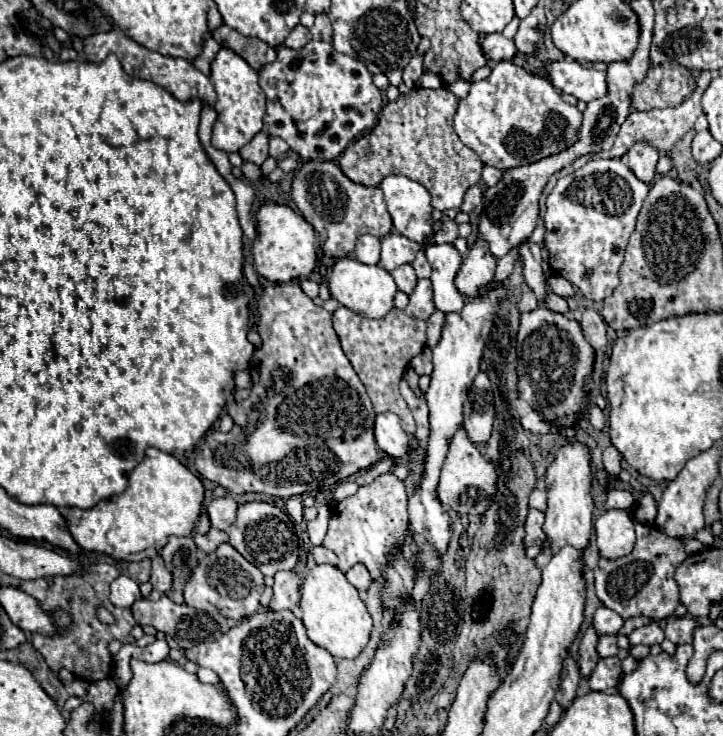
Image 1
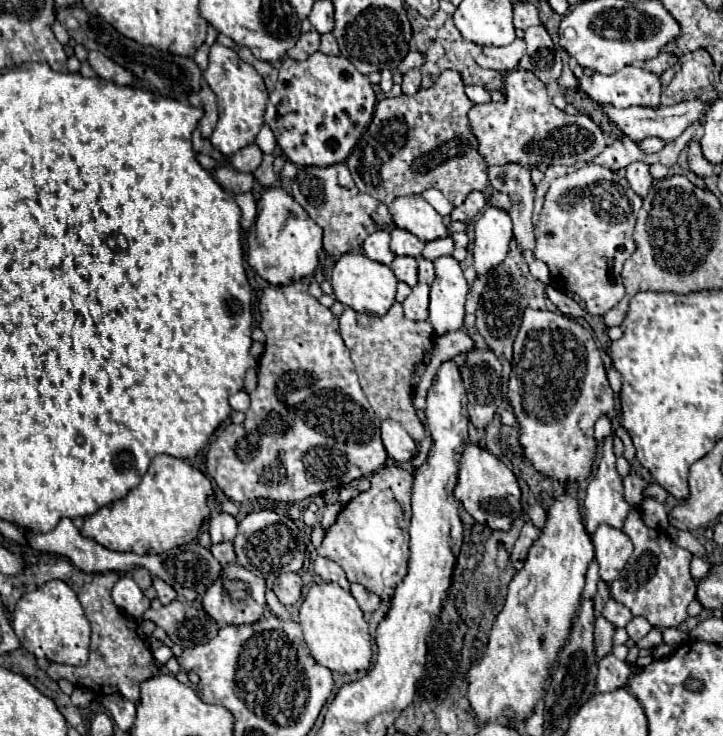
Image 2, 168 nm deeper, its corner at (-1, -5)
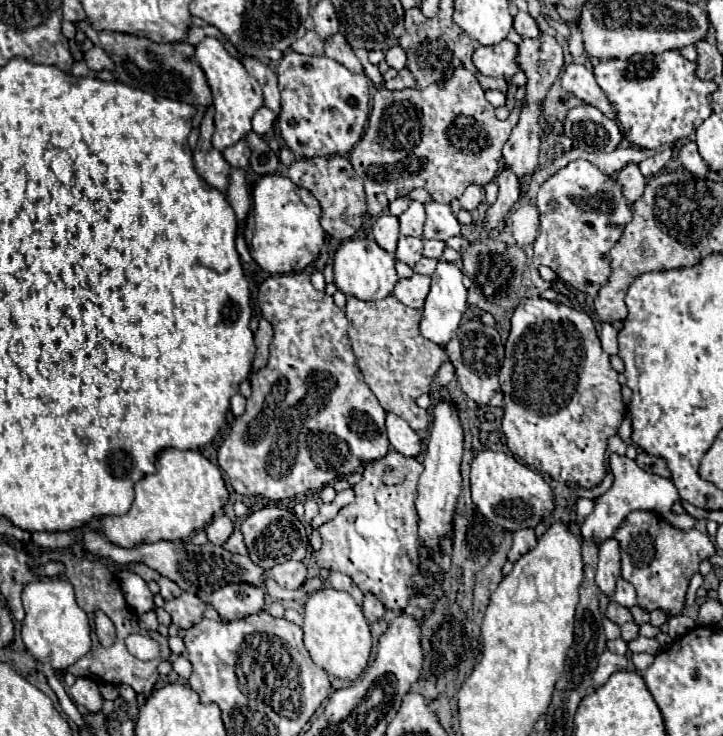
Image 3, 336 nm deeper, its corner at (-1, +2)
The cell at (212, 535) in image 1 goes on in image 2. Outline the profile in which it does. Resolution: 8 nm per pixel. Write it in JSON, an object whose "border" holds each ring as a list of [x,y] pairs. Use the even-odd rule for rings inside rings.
{"border":[[[219,543],[219,545],[211,545],[211,553],[215,555],[217,561],[221,561],[223,565],[227,563],[235,563],[235,551],[233,551],[233,543]]]}

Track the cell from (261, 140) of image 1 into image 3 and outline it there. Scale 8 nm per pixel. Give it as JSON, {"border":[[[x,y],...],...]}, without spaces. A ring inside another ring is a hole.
{"border":[[[239,140],[237,144],[225,148],[223,156],[233,168],[247,168],[249,166],[249,156],[251,156],[247,140]]]}

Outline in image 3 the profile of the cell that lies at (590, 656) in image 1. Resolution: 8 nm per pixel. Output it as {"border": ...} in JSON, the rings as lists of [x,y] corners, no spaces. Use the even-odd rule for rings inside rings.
{"border":[[[609,602],[607,612],[605,612],[605,618],[609,618],[611,622],[615,622],[617,626],[621,626],[621,624],[625,624],[625,622],[631,620],[631,612],[627,608],[615,604],[615,602]]]}

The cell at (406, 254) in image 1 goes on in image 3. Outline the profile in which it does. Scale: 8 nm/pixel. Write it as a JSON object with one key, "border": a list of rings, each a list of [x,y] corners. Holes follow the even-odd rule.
{"border":[[[411,202],[411,206],[399,216],[399,230],[401,236],[417,236],[423,238],[423,222],[425,222],[425,210],[421,202]]]}

